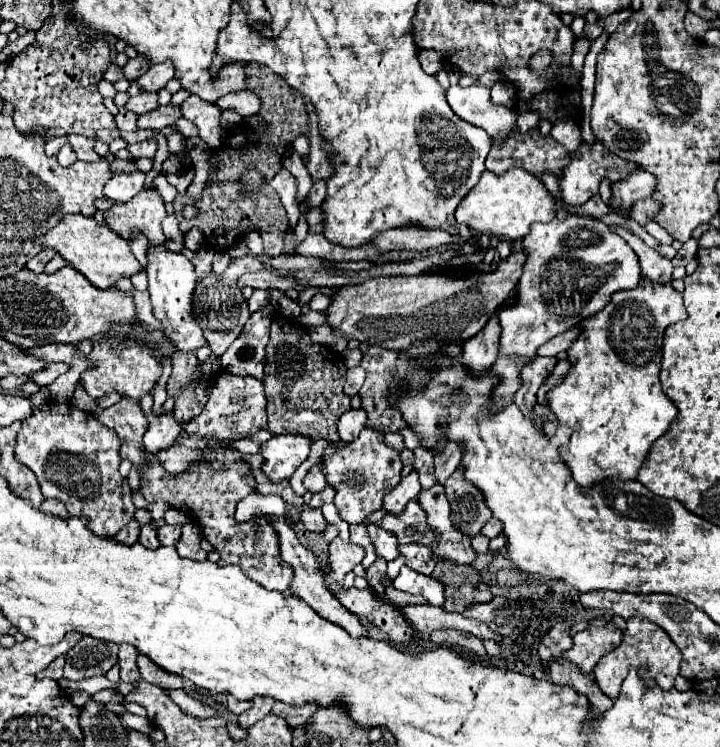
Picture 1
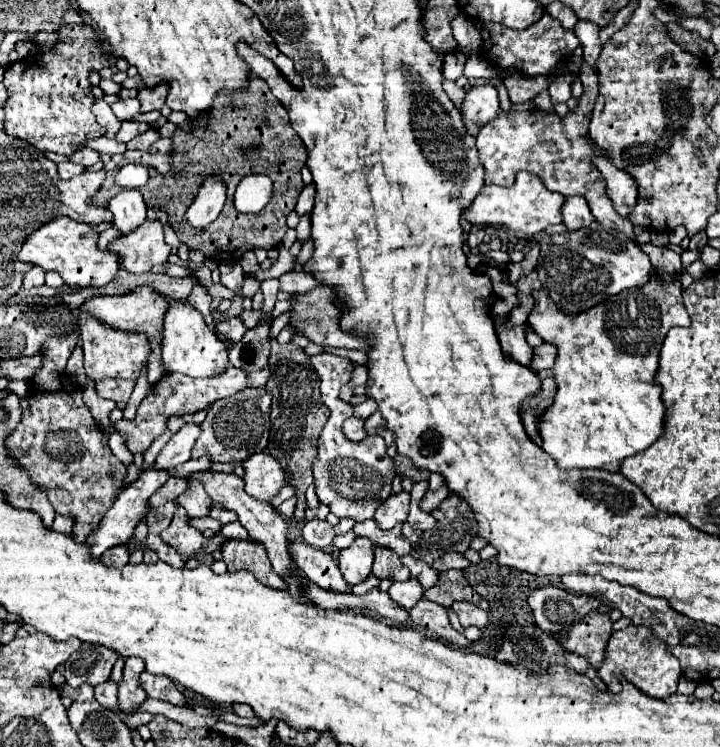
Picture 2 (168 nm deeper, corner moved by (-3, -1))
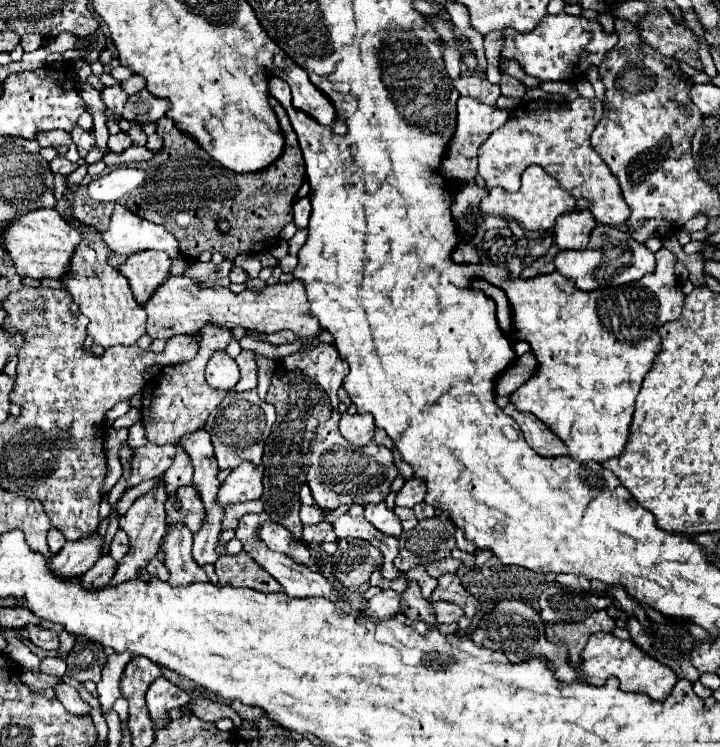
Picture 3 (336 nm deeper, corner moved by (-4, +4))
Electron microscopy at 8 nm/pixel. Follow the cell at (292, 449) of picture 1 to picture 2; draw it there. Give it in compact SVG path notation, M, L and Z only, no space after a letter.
M266 451L248 457L244 461L244 471L246 491L260 501L272 501L278 491L286 485L286 471Z

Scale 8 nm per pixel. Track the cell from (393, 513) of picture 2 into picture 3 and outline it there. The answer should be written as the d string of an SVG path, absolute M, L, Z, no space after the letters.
M381 502L381 504L367 504L363 516L365 516L379 532L385 532L387 536L401 536L401 532L403 532L399 518L395 516L393 510L389 510L389 508L385 506L385 502Z

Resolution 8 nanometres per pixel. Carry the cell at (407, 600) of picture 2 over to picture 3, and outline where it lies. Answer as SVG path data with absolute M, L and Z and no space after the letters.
M385 590L377 596L373 596L371 600L367 600L367 604L361 608L363 616L393 616L397 612L401 612L401 594L393 592L393 590Z

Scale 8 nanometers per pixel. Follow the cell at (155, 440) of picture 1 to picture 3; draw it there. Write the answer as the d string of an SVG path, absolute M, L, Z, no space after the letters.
M97 534L87 540L67 542L63 550L49 560L51 572L55 572L55 576L85 574L97 562L101 546L103 546L103 538Z

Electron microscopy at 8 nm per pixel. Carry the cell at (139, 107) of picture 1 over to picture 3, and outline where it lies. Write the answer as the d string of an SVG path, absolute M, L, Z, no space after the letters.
M119 84L101 90L101 100L105 102L107 108L117 108L117 110L121 110L121 108L125 106L127 98L129 98L129 96L123 92L123 88L121 88Z

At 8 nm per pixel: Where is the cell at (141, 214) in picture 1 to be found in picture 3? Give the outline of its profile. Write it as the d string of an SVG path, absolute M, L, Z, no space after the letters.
M137 252L129 256L127 262L121 266L121 274L129 280L133 296L139 306L145 306L147 300L155 294L155 288L167 280L171 270L171 260L167 252Z

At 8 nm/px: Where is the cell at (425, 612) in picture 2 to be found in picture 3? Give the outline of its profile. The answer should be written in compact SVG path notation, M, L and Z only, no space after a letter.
M409 580L407 590L403 592L403 608L401 608L401 612L411 620L423 620L427 624L437 626L437 620L435 620L435 614L433 614L429 602L421 596L421 590L413 580Z

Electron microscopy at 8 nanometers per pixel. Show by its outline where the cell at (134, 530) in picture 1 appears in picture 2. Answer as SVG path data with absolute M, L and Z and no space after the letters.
M114 545L114 549L108 549L108 551L102 555L102 561L104 561L104 563L110 563L110 565L114 565L114 567L122 567L122 565L126 565L128 557L130 557L128 545Z

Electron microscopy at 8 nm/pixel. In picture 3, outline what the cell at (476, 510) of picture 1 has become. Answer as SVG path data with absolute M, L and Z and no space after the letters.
M433 516L421 520L415 530L399 536L399 556L395 566L399 572L407 572L415 566L427 566L435 560L451 556L455 548L455 524L449 516Z

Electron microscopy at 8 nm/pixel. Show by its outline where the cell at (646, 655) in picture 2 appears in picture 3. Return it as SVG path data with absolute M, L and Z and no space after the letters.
M603 632L593 634L581 652L581 660L583 660L579 666L581 682L591 682L601 686L609 676L615 676L623 692L641 692L653 700L665 700L677 682L675 674L667 666L643 654L639 648L635 648L631 640L619 640L613 634L603 634Z

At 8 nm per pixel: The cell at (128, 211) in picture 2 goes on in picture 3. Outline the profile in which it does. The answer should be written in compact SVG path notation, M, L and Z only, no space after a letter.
M115 204L115 214L111 218L109 230L103 232L103 240L113 252L121 256L131 256L143 250L161 250L167 254L177 250L177 240L173 234L169 234L159 224L135 216L121 204Z

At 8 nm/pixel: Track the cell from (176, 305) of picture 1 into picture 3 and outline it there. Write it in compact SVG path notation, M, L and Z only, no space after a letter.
M217 352L211 356L207 370L207 384L215 390L233 390L235 384L239 382L239 368L235 360L227 356L227 352Z

